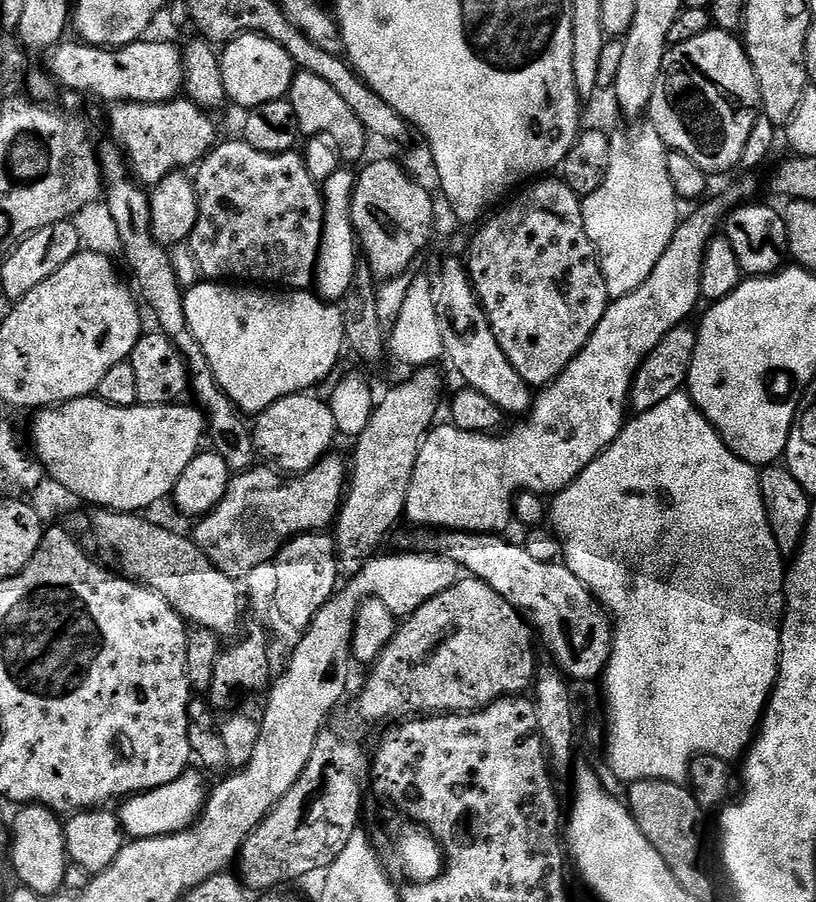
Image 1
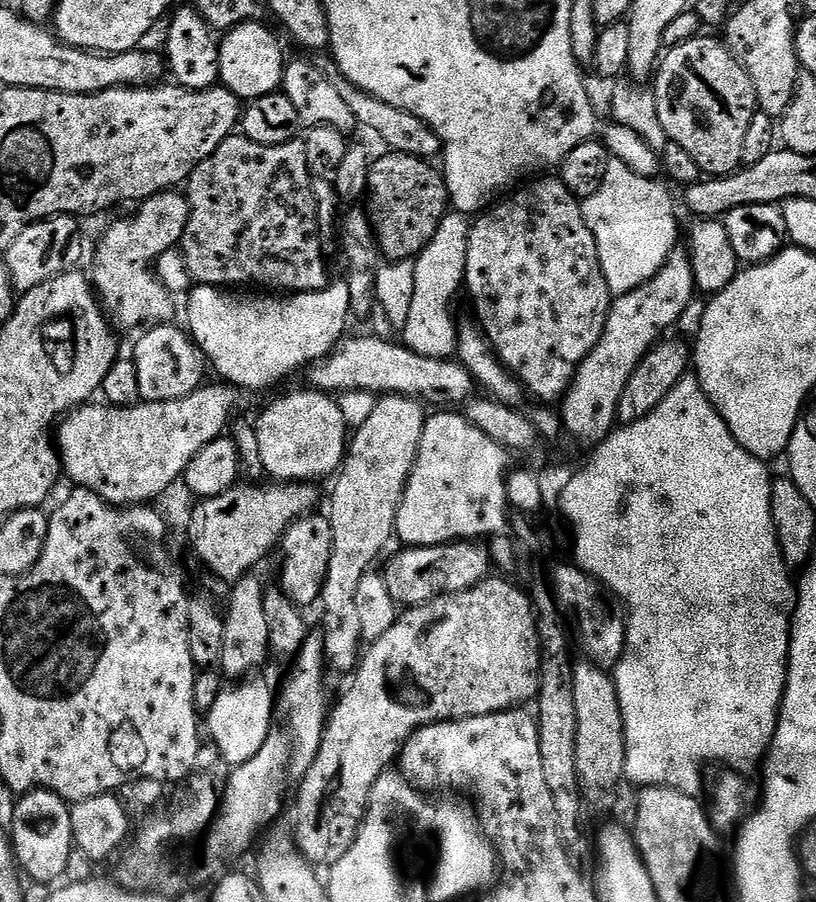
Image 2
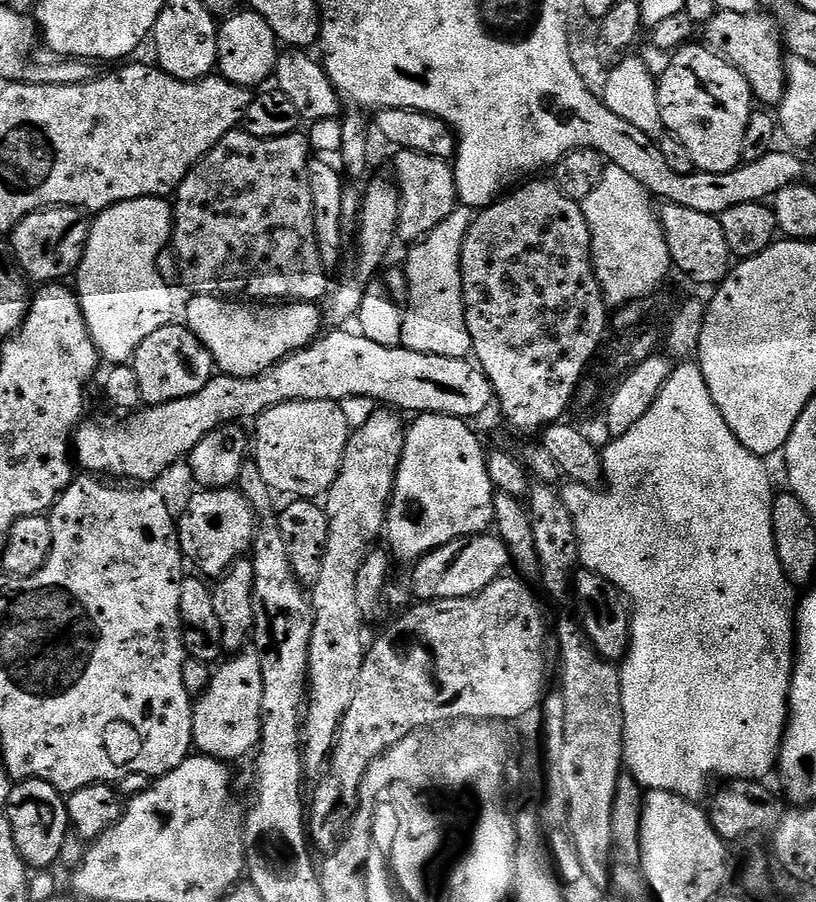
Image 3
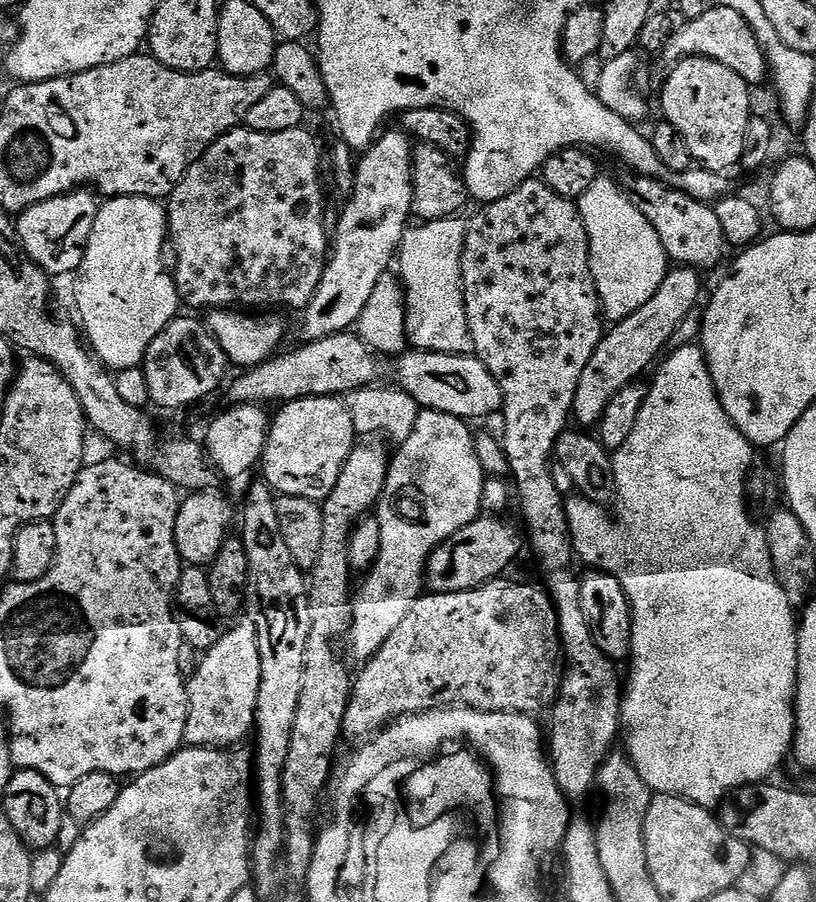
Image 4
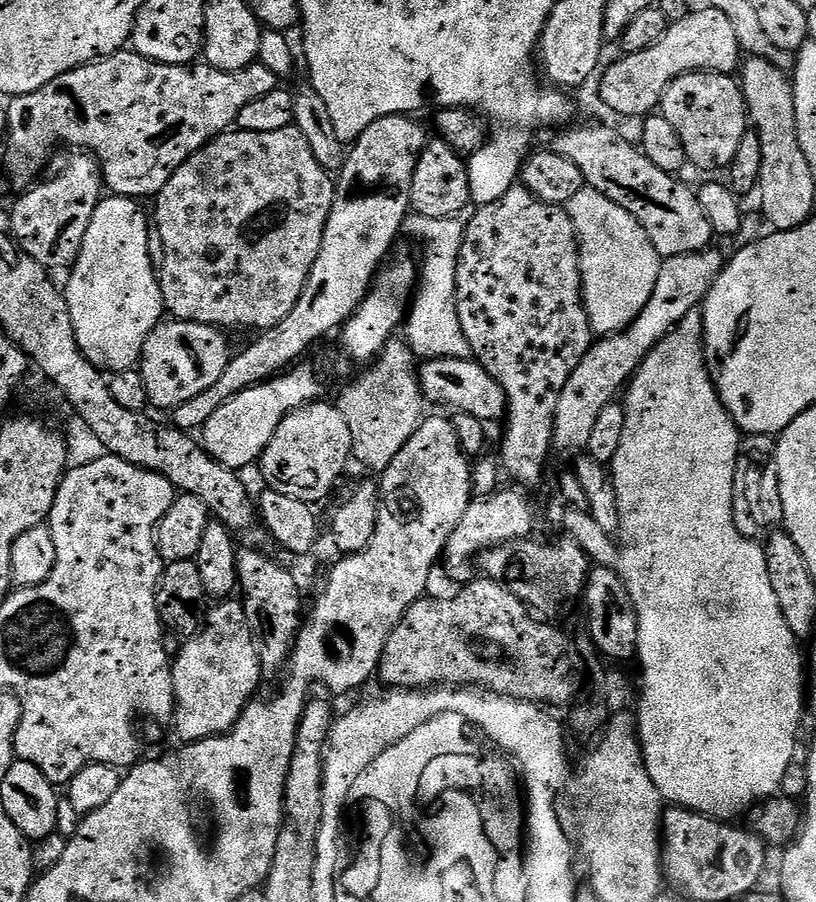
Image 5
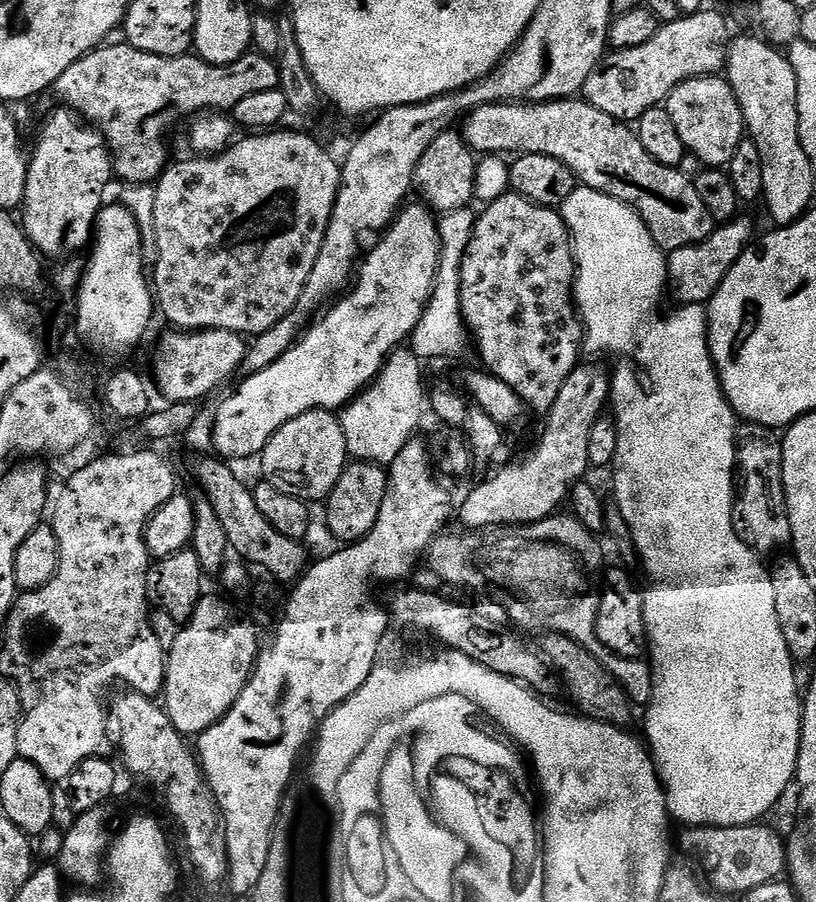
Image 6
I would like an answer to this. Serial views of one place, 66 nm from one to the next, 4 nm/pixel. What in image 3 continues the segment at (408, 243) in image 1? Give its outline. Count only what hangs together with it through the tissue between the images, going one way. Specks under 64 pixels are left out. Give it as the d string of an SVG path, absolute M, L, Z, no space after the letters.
M397 151L395 183L400 190L400 222L398 236L402 241L415 242L424 239L430 230L437 228L458 207L456 174L453 165L446 160L430 158L430 154Z

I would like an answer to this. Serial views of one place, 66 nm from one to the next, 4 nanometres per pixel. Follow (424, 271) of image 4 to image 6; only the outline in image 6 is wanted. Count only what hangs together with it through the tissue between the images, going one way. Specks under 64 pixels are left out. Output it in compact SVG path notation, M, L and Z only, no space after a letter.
M471 207L459 208L453 212L443 213L438 220L440 225L440 265L436 271L432 296L428 299L426 310L410 337L412 352L424 362L448 360L451 356L458 355L464 336L466 340L466 325L460 305L460 291L462 290L462 258L476 225L477 213L472 211Z

